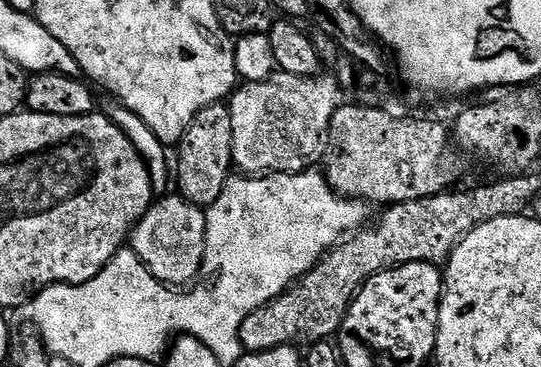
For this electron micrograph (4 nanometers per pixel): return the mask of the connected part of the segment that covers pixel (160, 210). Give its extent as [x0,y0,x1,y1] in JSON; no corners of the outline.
[131,196,206,288]

